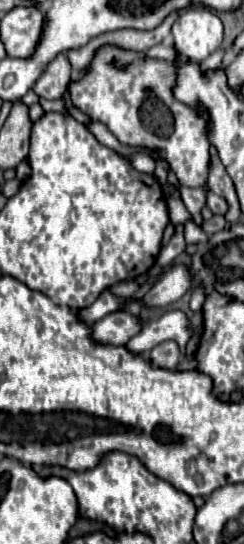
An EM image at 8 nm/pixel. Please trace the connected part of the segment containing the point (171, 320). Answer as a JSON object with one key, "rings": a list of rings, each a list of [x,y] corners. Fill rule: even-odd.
{"rings":[[[170,311],[170,313],[164,313],[158,321],[146,323],[142,331],[134,335],[124,347],[134,355],[146,355],[158,343],[174,339],[184,349],[190,335],[192,335],[192,329],[186,315],[182,311]]]}

